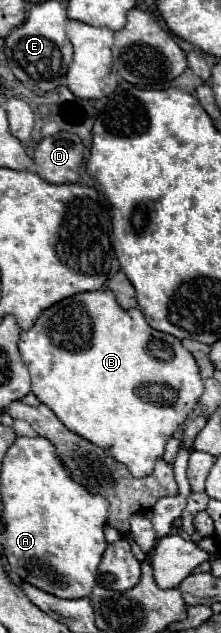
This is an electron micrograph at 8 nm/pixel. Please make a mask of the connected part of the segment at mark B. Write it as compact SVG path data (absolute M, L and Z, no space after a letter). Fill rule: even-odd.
M112 290L82 292L50 306L30 330L20 332L18 348L32 378L32 392L46 404L60 422L100 446L110 458L126 464L136 476L148 476L156 460L164 454L168 436L188 418L204 390L194 356L178 338L154 330L138 308L122 310Z

